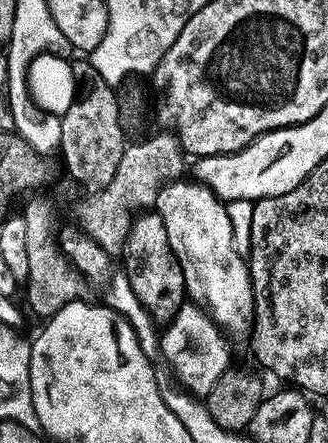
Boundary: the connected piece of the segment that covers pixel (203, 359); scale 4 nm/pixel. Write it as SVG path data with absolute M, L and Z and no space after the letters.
M186 302L181 305L173 321L160 333L159 356L169 363L169 368L173 371L172 379L185 392L197 398L205 398L215 386L215 382L219 382L221 375L230 367L229 350L225 346L224 338L226 339L222 329L213 323L204 308Z

